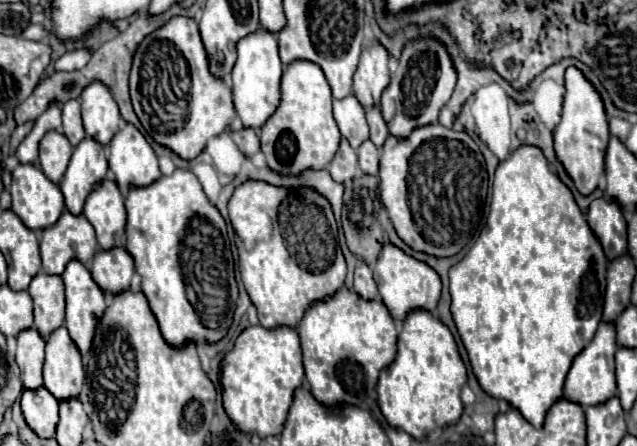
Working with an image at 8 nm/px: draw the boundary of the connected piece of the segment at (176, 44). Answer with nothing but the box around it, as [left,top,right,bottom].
[130,16,234,160]

